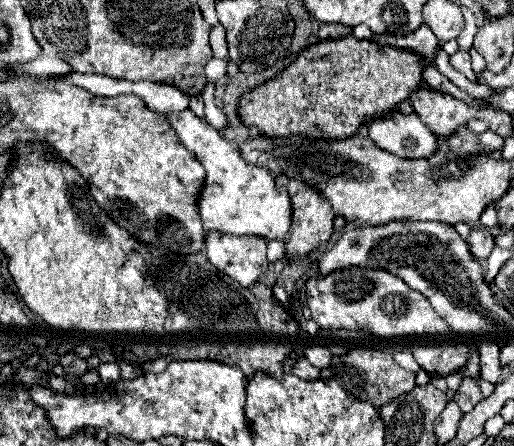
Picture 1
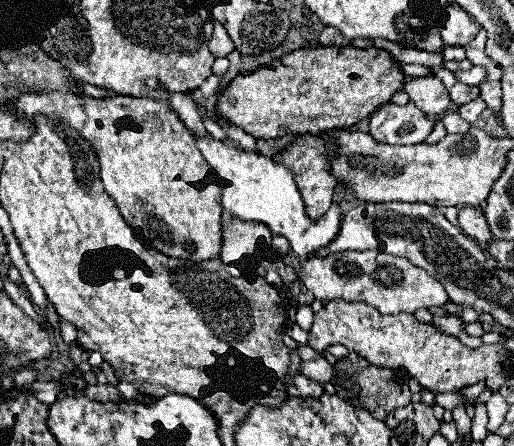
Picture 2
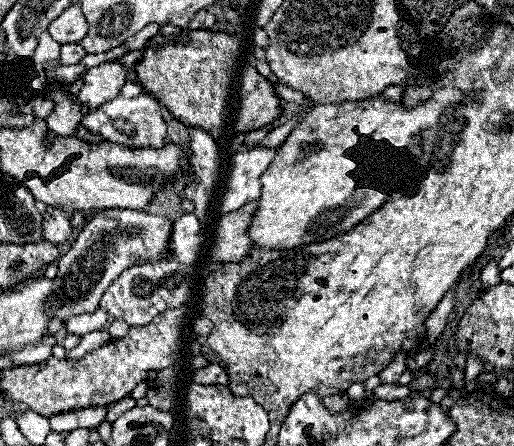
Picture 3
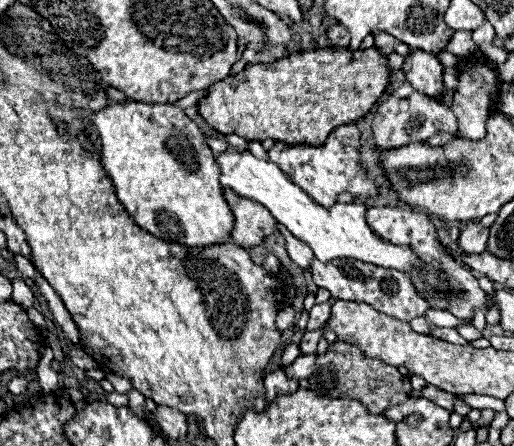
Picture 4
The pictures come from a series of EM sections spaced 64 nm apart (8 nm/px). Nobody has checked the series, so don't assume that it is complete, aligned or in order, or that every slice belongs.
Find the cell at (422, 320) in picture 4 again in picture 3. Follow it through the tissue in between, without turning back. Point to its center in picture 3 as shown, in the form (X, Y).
(118, 329)

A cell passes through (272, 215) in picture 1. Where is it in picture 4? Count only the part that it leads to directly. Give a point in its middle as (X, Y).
(329, 233)

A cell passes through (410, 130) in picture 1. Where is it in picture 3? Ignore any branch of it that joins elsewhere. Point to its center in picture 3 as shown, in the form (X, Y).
(139, 122)

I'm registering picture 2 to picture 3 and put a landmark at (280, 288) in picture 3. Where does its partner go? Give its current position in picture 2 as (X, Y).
(207, 303)

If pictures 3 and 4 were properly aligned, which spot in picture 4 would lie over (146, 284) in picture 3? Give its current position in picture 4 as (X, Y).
(385, 280)

